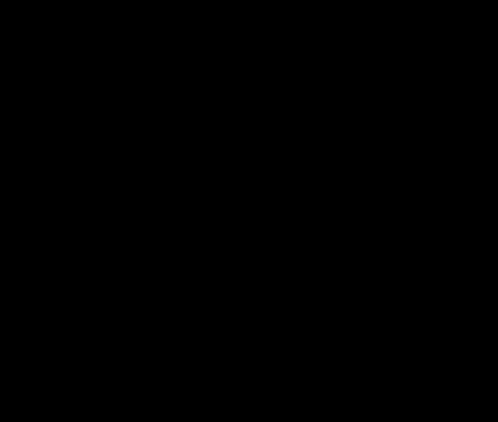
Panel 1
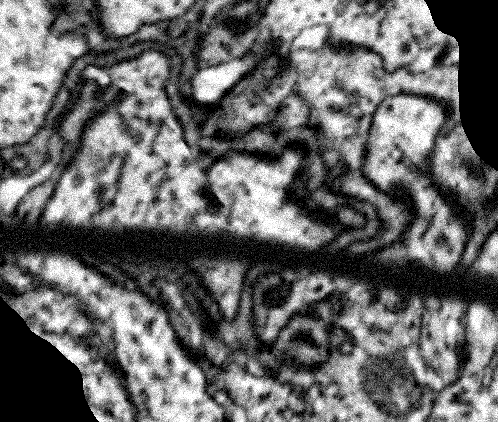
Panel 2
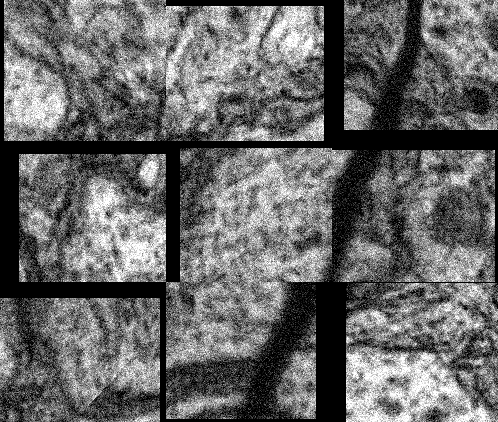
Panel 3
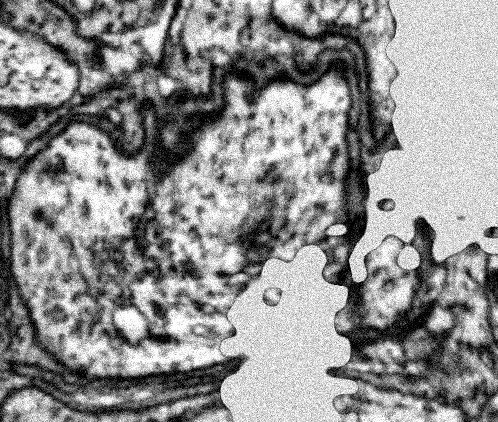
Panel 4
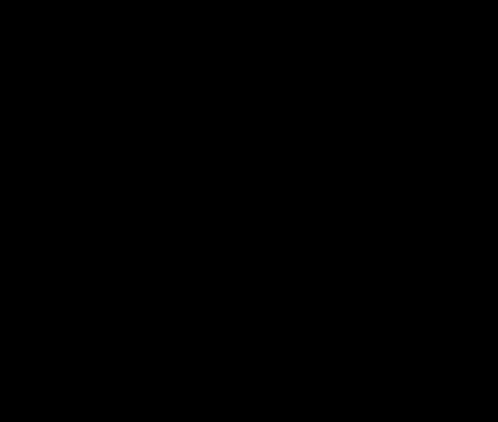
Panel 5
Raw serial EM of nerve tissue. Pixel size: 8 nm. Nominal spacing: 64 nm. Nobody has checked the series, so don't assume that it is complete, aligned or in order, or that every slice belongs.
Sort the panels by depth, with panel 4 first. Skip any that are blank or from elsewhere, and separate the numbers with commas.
4, 3, 2

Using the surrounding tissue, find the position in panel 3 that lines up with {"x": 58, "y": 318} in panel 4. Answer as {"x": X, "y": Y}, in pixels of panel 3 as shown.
{"x": 78, "y": 374}

